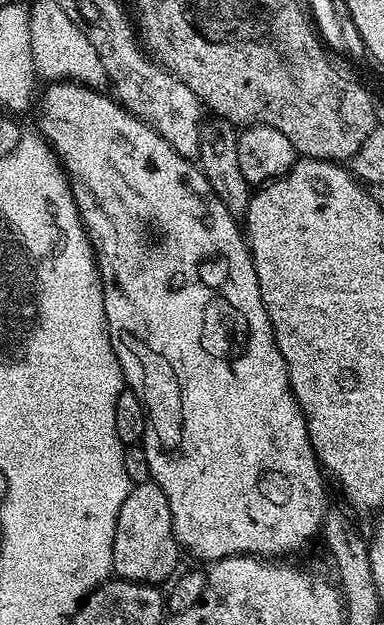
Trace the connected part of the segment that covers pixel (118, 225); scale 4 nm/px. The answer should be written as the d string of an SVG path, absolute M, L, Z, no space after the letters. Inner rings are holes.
M55 81L48 87L51 88L44 93L43 100L39 103L39 127L37 127L37 131L38 134L42 135L43 138L51 144L51 149L54 151L56 159L59 160L60 168L65 169L67 181L71 189L71 196L79 210L79 220L83 222L87 232L87 240L91 242L91 250L95 257L95 266L99 269L99 281L103 285L103 304L105 305L105 317L107 318L109 337L111 338L113 349L117 353L117 361L123 370L123 378L126 386L141 401L141 405L147 414L147 424L145 425L145 433L141 440L141 446L144 449L145 457L148 461L148 469L151 471L151 479L161 489L161 493L165 493L165 497L169 501L169 513L171 514L171 520L173 521L175 540L179 542L180 548L182 548L186 554L188 551L189 554L196 555L199 559L207 559L206 561L225 559L227 557L233 557L234 555L254 555L256 557L290 556L287 555L290 551L301 550L314 535L316 538L317 532L320 530L323 521L323 512L325 510L325 502L323 503L324 476L321 474L319 461L315 457L315 450L311 448L311 439L307 435L307 422L303 416L303 410L299 408L299 402L297 402L295 394L291 391L291 382L287 376L287 366L275 344L275 334L271 328L267 310L263 307L263 298L261 297L259 282L257 281L257 273L255 272L255 266L251 260L251 248L247 246L247 240L244 232L241 230L240 224L235 217L230 215L229 209L225 207L217 193L213 191L209 181L203 175L200 168L196 166L192 160L186 159L173 144L162 139L149 124L131 114L122 103L116 101L110 94L107 94L108 96L102 95L104 93L102 90L94 87L85 87L82 83L72 83L70 81ZM143 351L155 351L156 357L163 359L163 363L159 359L151 359L147 363L147 357L143 354Z

